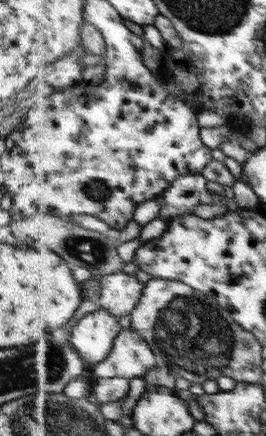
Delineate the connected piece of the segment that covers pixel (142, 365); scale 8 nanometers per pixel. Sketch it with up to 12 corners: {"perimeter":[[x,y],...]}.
{"perimeter":[[124,329],[98,378],[137,378],[157,366],[149,341]]}

